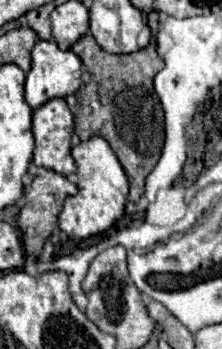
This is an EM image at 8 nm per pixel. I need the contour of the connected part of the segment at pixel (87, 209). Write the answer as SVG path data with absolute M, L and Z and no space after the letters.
M92 136L90 140L74 146L72 156L80 172L78 194L72 198L66 198L58 224L60 224L60 230L66 232L70 238L88 238L108 230L124 214L124 204L128 196L128 178L118 158L114 156L112 148L108 146L108 142L100 136Z

